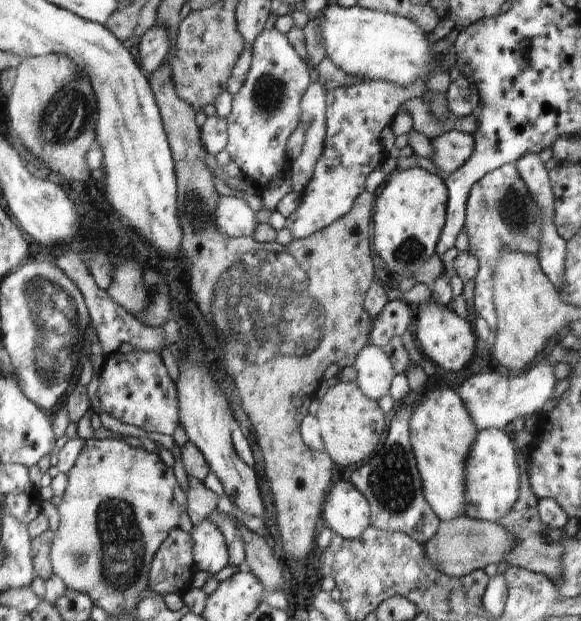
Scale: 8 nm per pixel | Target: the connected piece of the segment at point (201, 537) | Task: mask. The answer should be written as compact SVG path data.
M204 518L191 529L195 567L214 576L229 563L229 553L220 530Z

